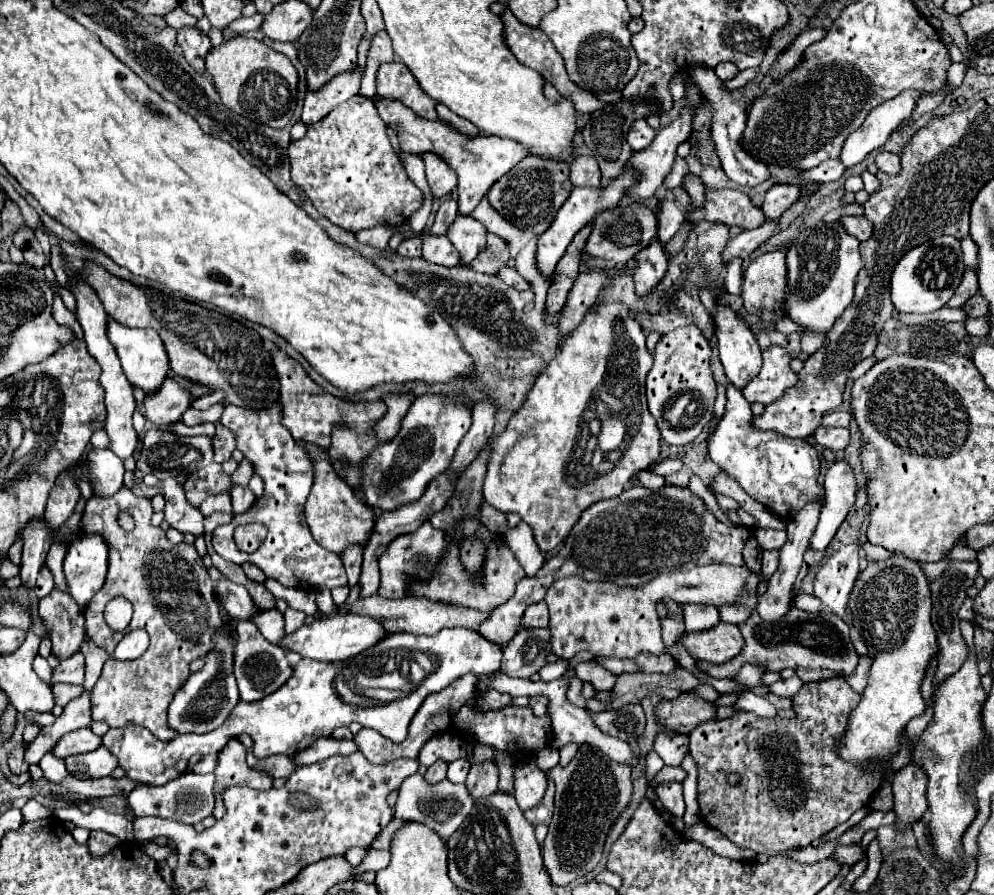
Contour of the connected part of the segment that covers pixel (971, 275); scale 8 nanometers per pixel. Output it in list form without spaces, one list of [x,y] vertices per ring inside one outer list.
[[[968,267],[964,271],[964,277],[956,289],[956,293],[952,295],[952,299],[948,301],[948,307],[962,307],[974,293],[978,291],[978,279],[976,279],[976,269]]]

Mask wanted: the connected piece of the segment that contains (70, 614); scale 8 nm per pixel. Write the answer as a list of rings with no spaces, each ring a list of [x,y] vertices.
[[[52,589],[50,595],[38,601],[38,609],[46,637],[52,641],[52,653],[60,659],[74,655],[86,637],[82,607],[68,593]]]

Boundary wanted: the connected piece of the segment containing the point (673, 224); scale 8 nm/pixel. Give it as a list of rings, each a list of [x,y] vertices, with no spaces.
[[[676,199],[660,201],[660,213],[656,217],[658,217],[658,239],[664,245],[680,229],[680,225],[684,221],[684,207]]]

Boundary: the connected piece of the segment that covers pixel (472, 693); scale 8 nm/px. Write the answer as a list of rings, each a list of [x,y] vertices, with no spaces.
[[[468,673],[468,675],[460,677],[460,681],[454,681],[448,689],[442,689],[440,693],[432,693],[432,697],[428,697],[428,701],[424,701],[424,705],[420,707],[420,713],[416,713],[416,717],[412,719],[410,733],[408,733],[406,741],[402,741],[402,743],[392,743],[392,741],[380,737],[380,733],[376,733],[372,729],[362,729],[354,737],[356,745],[360,745],[360,753],[364,753],[368,757],[368,761],[372,761],[372,763],[388,763],[388,761],[402,759],[402,757],[416,759],[416,753],[430,737],[436,737],[446,731],[464,733],[464,735],[472,737],[474,741],[488,745],[494,751],[512,755],[512,757],[516,757],[516,753],[518,753],[518,757],[524,761],[528,761],[534,751],[540,751],[546,745],[550,745],[554,733],[552,733],[552,717],[548,713],[542,717],[532,717],[530,707],[514,707],[514,705],[508,705],[498,711],[480,711],[476,707],[476,695],[478,695],[476,683],[478,683],[476,675]]]

